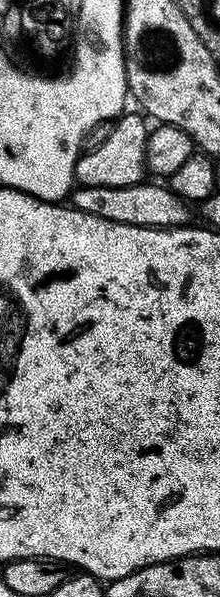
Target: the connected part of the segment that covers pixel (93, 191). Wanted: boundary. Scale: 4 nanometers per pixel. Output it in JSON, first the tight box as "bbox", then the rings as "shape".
{"bbox":[70,182,190,229],"shape":[[[142,182],[125,188],[101,188],[100,186],[76,187],[70,195],[70,203],[76,210],[95,215],[110,222],[129,224],[151,229],[180,229],[190,222],[190,205],[179,198],[170,187],[159,182]]]}

